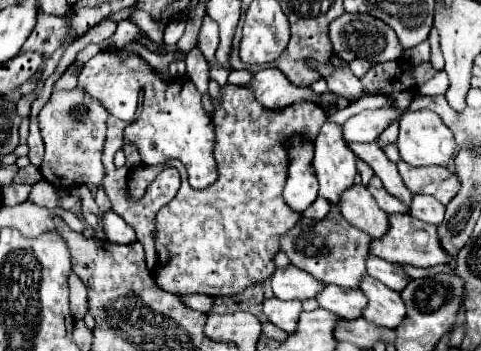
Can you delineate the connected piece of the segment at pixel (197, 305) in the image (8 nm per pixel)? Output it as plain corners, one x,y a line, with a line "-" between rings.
179,295
179,297
181,297
181,301
185,301
185,305
189,305
189,309
195,309
201,313
207,313
213,303
213,299
209,295

